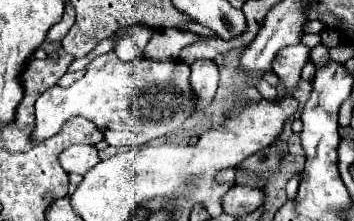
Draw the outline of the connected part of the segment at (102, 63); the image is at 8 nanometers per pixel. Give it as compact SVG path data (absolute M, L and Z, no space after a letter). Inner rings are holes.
M114 51L94 57L86 65L80 81L66 89L56 85L36 101L32 143L42 143L48 137L58 135L62 125L72 117L86 117L92 121L104 133L108 145L114 147L140 147L152 139L164 137L176 131L194 111L194 97L188 77L190 67L182 61L158 63L150 59L138 59L134 63L122 63ZM140 95L146 95L146 115L144 97Z

